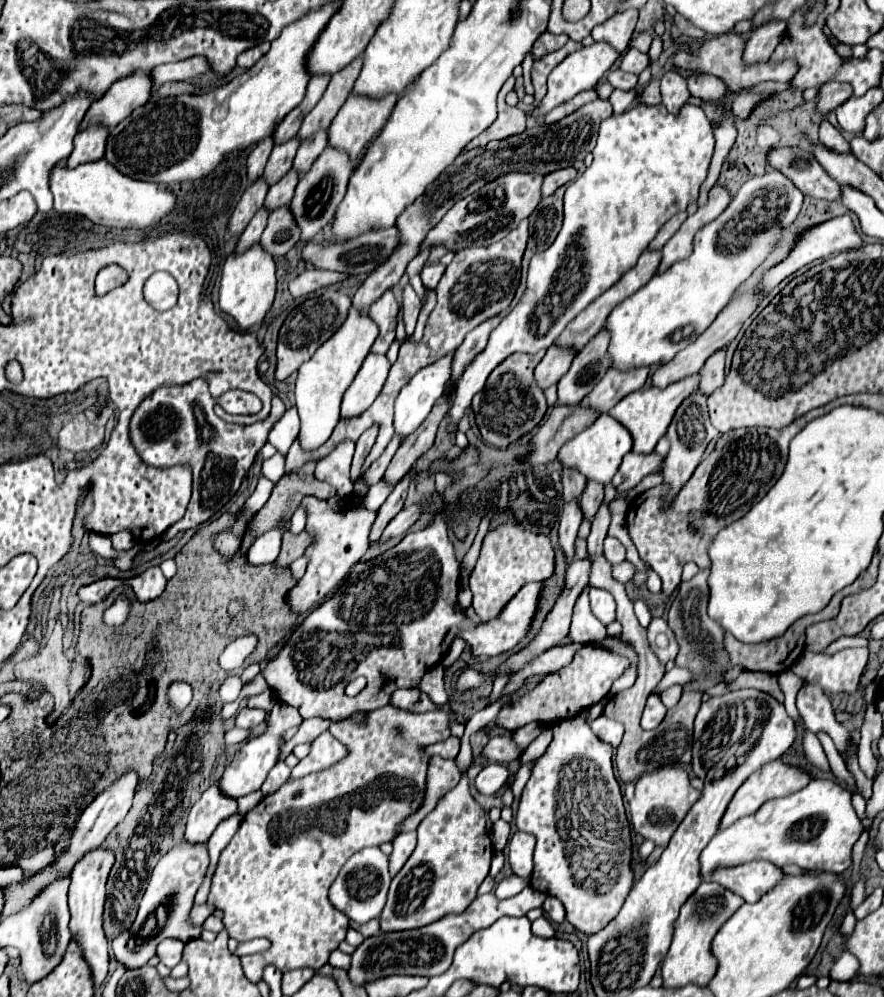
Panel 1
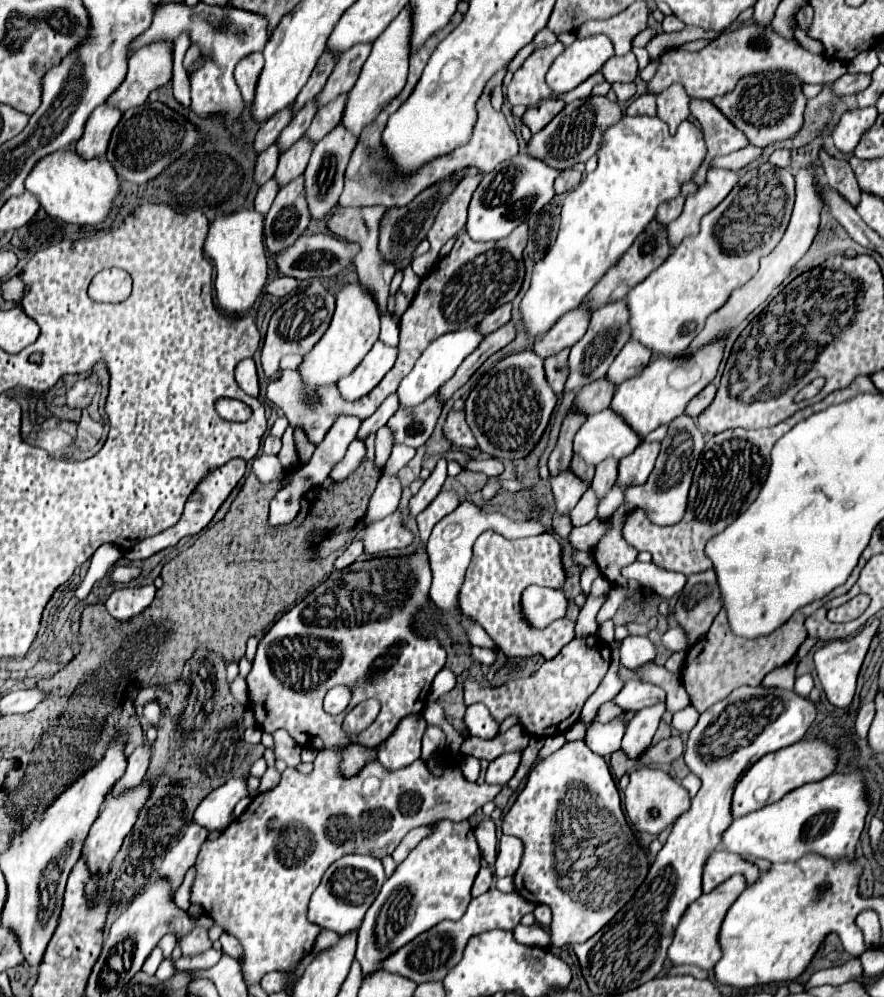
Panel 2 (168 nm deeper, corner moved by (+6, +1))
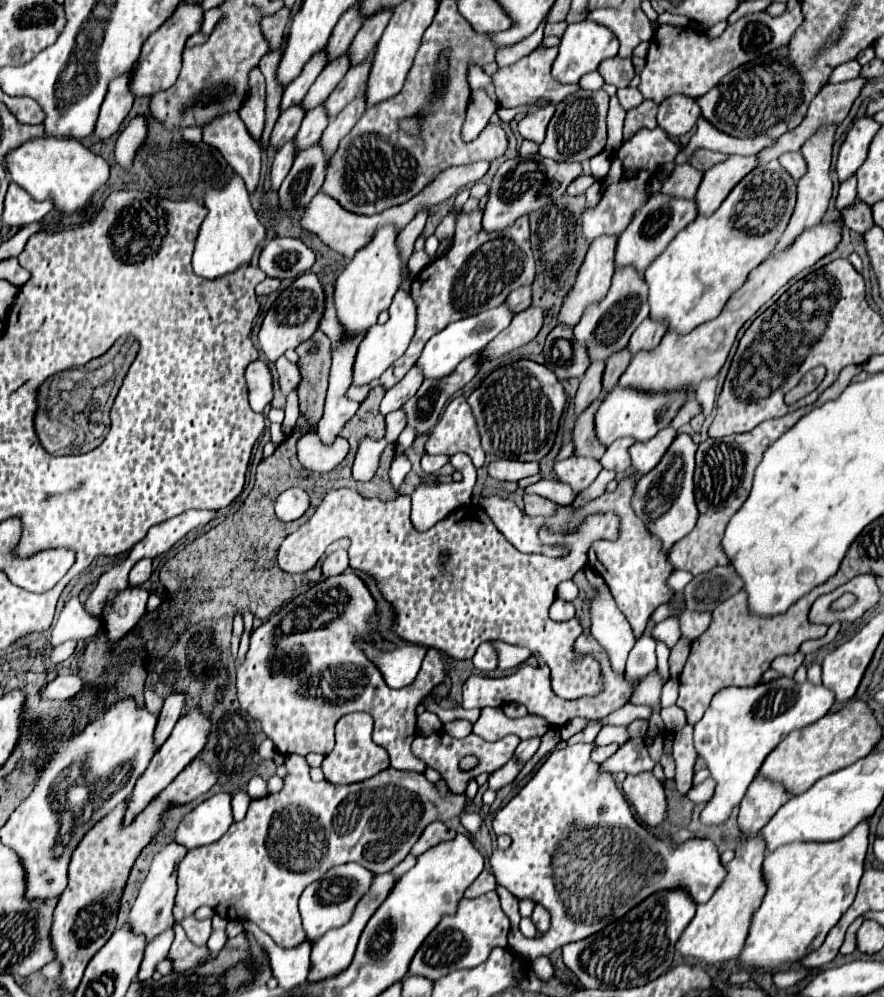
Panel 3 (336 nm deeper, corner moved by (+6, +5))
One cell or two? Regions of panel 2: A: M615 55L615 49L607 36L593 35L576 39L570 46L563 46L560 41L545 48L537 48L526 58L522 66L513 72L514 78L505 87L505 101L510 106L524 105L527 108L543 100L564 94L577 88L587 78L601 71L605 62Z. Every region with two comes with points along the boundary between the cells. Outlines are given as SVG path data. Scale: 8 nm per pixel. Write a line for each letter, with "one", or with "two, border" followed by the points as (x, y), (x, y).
A: two, border (565, 47), (551, 62), (544, 77), (545, 82), (555, 94)

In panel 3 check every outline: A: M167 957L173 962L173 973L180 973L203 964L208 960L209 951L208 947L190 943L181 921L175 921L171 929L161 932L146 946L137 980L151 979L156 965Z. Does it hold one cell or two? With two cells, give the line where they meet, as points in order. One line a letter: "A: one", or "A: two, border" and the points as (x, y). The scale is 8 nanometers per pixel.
A: two, border (172, 928), (174, 936), (167, 956)

